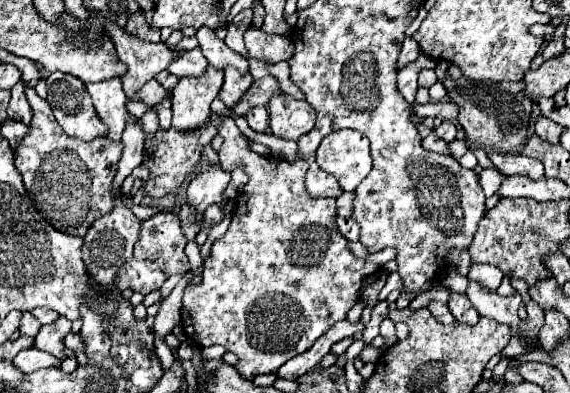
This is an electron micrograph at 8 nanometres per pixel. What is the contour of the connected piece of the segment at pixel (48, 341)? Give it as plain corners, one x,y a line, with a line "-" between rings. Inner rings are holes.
59,317
57,321
53,321
51,325
43,325
35,337
35,347
41,351
47,351
55,357
63,357
65,359
65,345
63,345
63,337
71,331
71,321
65,317

